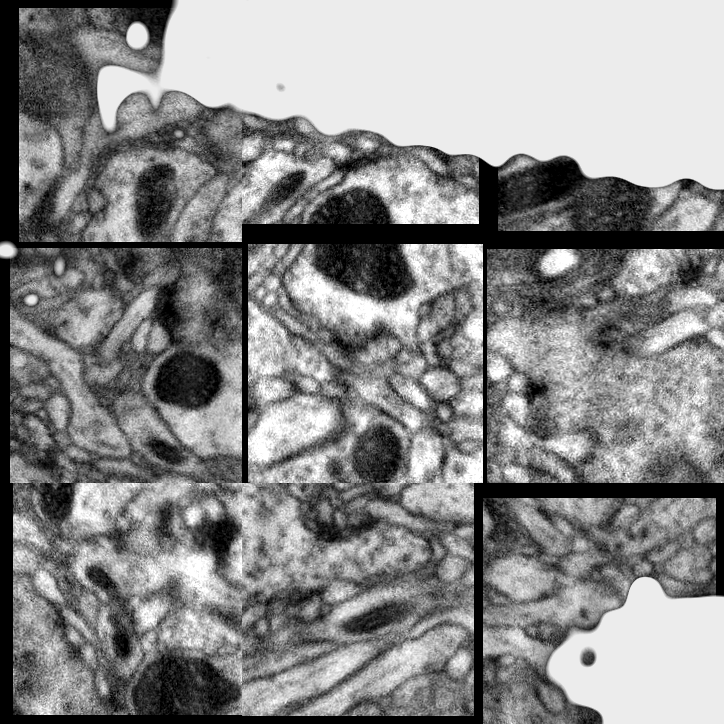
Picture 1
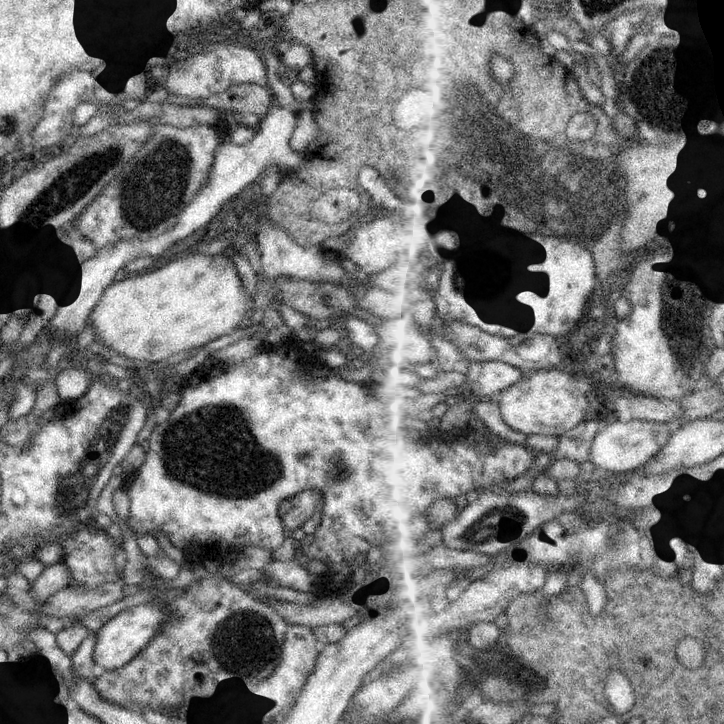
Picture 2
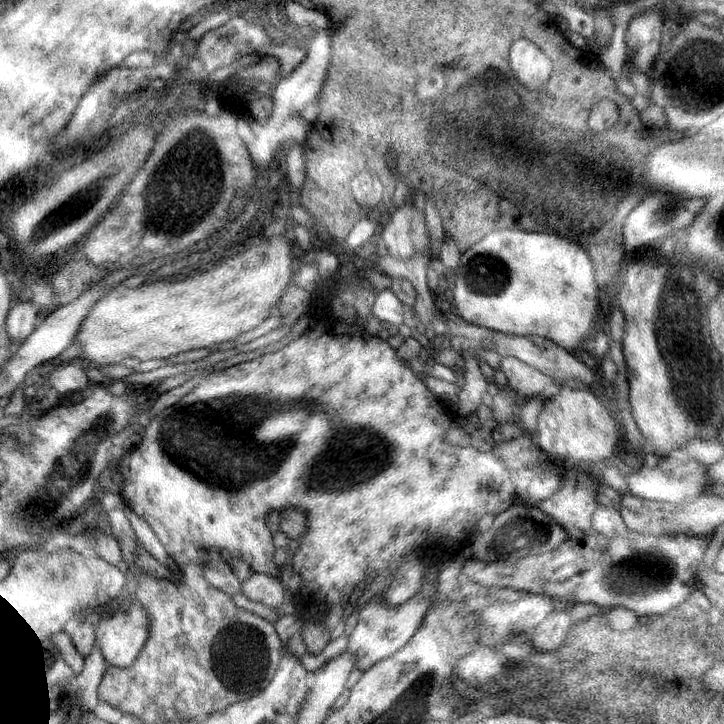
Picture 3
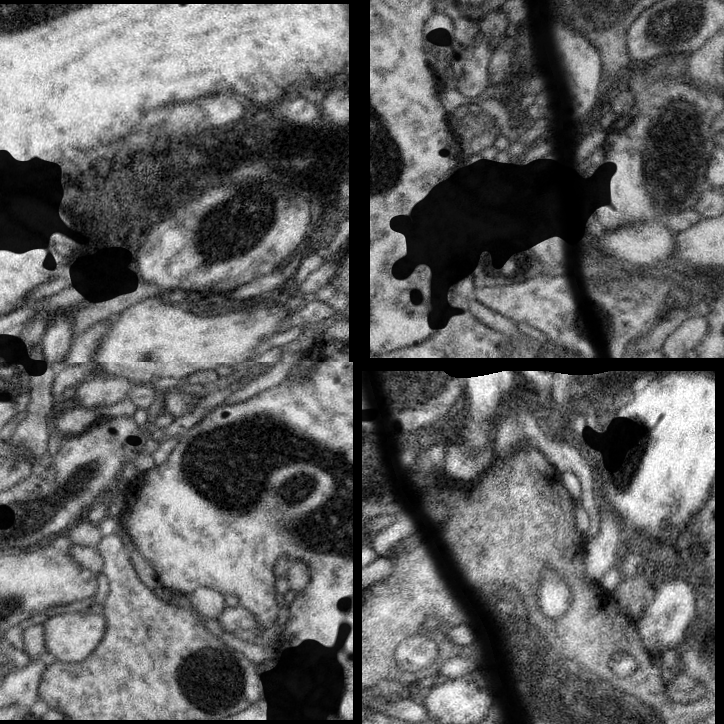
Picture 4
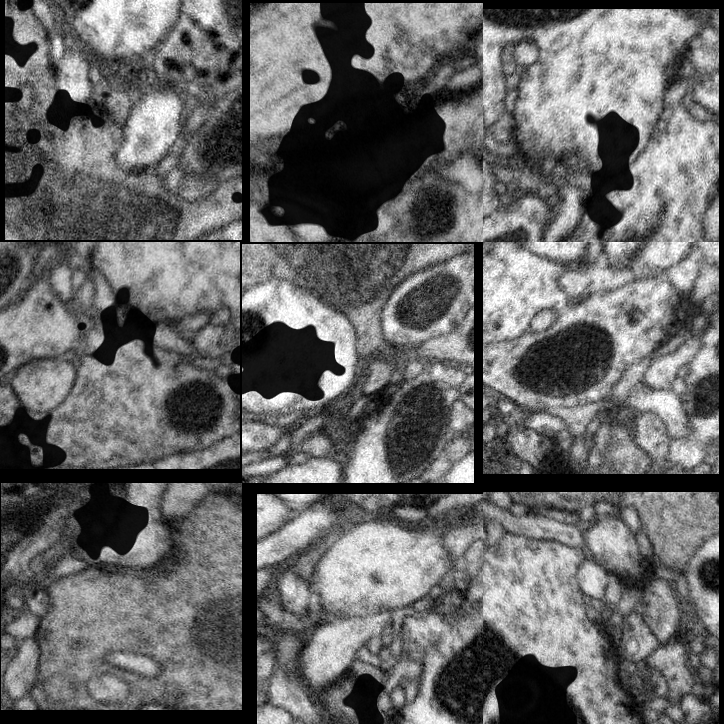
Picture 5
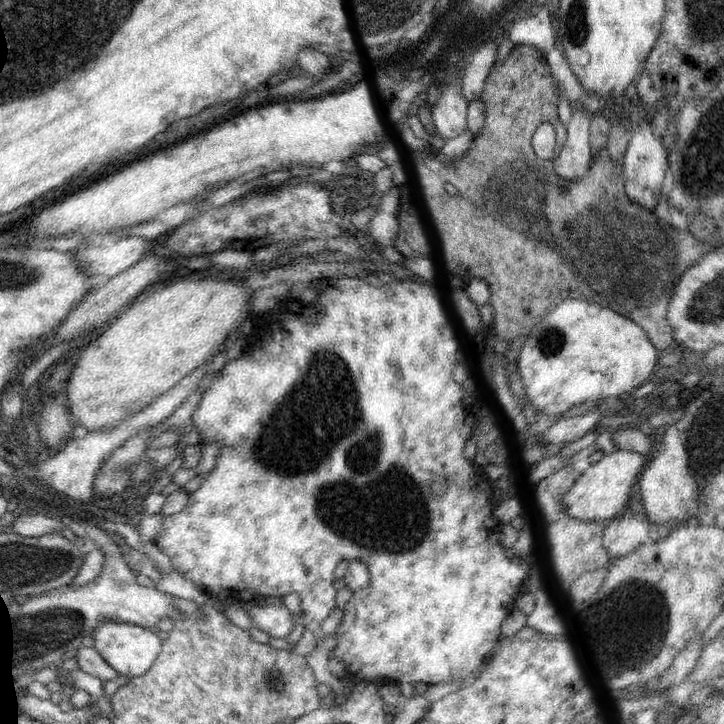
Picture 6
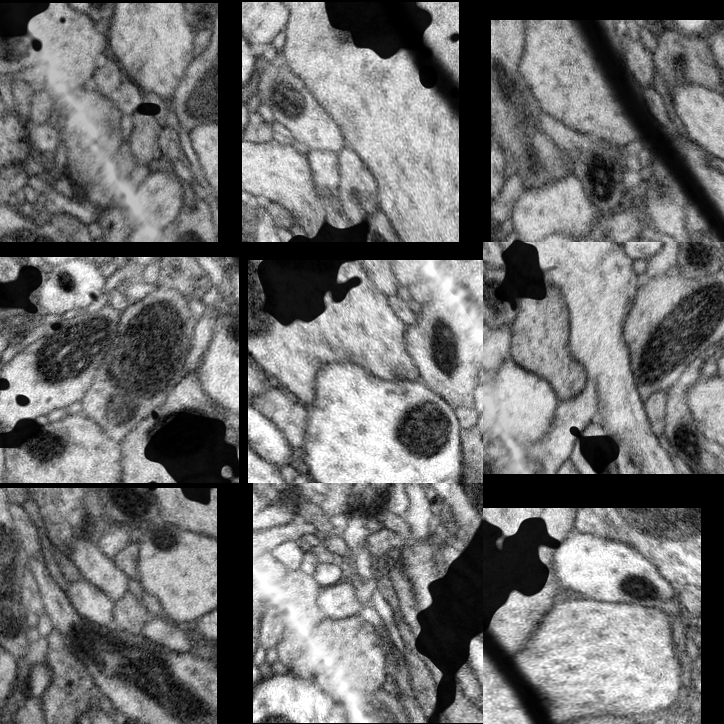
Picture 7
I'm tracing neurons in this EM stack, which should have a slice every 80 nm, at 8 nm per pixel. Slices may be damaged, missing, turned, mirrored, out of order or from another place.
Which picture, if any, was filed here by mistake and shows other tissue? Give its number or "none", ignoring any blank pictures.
7

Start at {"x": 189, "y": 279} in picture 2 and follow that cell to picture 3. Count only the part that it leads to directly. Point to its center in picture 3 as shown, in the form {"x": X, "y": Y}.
{"x": 151, "y": 323}

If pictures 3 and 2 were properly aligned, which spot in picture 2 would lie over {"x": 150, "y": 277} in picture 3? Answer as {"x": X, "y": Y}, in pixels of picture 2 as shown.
{"x": 129, "y": 269}

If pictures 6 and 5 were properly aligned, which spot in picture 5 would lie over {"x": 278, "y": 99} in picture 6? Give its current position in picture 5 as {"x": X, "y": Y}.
{"x": 448, "y": 86}

